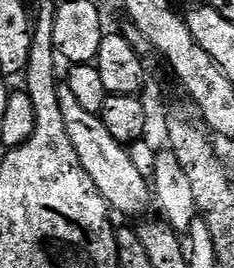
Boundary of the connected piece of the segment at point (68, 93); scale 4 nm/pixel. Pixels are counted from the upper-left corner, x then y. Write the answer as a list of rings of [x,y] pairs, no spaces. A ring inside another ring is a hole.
[[[67,85],[61,86],[60,104],[62,117],[66,121],[66,134],[74,145],[74,153],[78,153],[78,161],[82,161],[82,169],[90,176],[90,181],[98,185],[98,193],[108,202],[113,212],[121,211],[124,215],[144,215],[154,203],[154,192],[150,180],[138,173],[137,166],[131,161],[129,152],[114,137],[100,120],[99,115],[86,113],[82,104],[74,98],[74,92]]]

